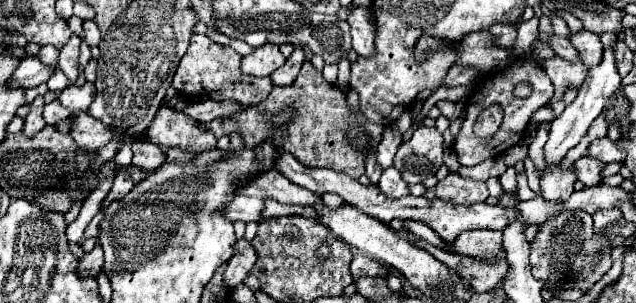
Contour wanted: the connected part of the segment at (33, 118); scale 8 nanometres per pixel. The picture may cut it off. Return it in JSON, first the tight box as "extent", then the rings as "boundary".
{"extent":[22,97,46,137],"boundary":[[[36,97],[36,99],[32,101],[32,105],[30,105],[28,117],[24,119],[24,129],[22,129],[22,133],[24,133],[26,137],[34,137],[34,133],[38,133],[38,131],[42,131],[42,129],[46,127],[46,121],[44,121],[44,117],[42,117],[42,109],[44,109],[44,101],[42,101],[42,97]]]}

